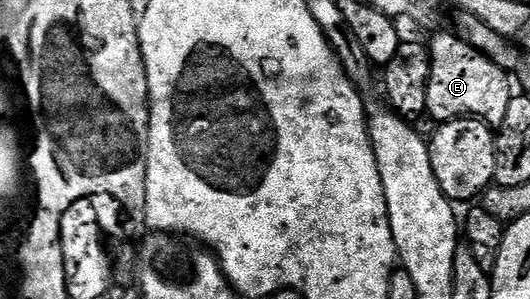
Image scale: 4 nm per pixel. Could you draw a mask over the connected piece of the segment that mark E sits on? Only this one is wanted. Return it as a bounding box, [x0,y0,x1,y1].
[427,34,513,128]

